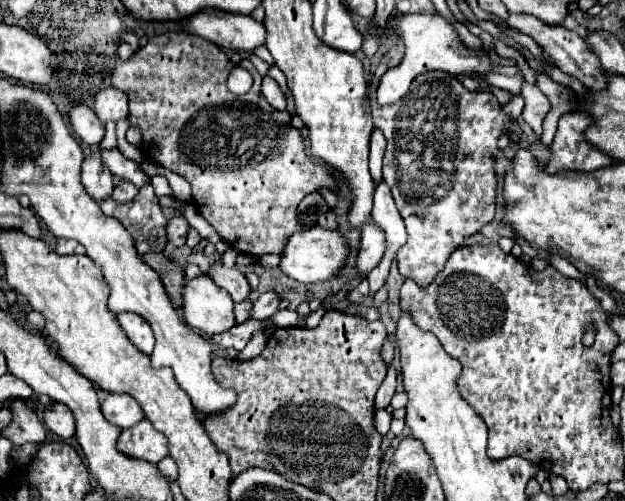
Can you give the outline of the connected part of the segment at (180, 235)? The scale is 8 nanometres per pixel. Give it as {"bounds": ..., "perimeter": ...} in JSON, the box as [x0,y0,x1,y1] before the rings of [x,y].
{"bounds":[166,218,188,246],"perimeter":[[[170,218],[166,222],[166,240],[174,246],[184,246],[188,234],[188,222],[186,218]]]}

